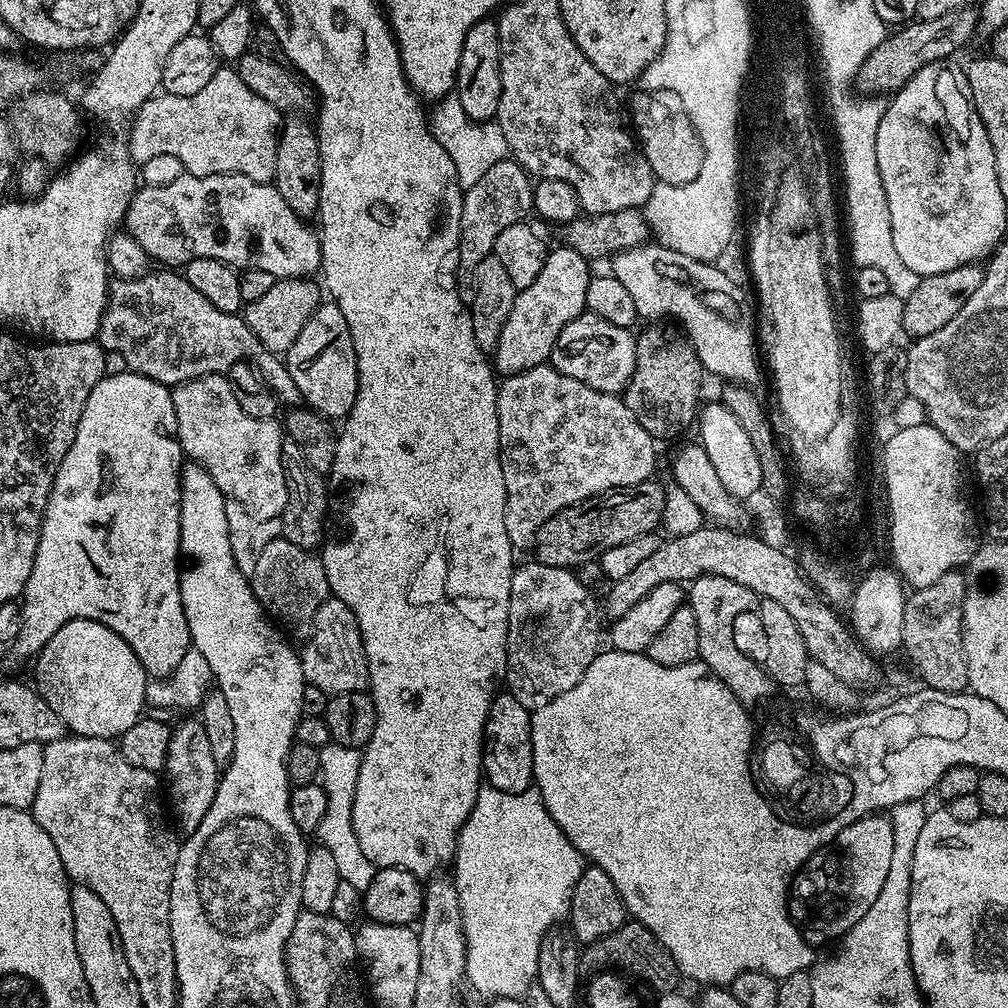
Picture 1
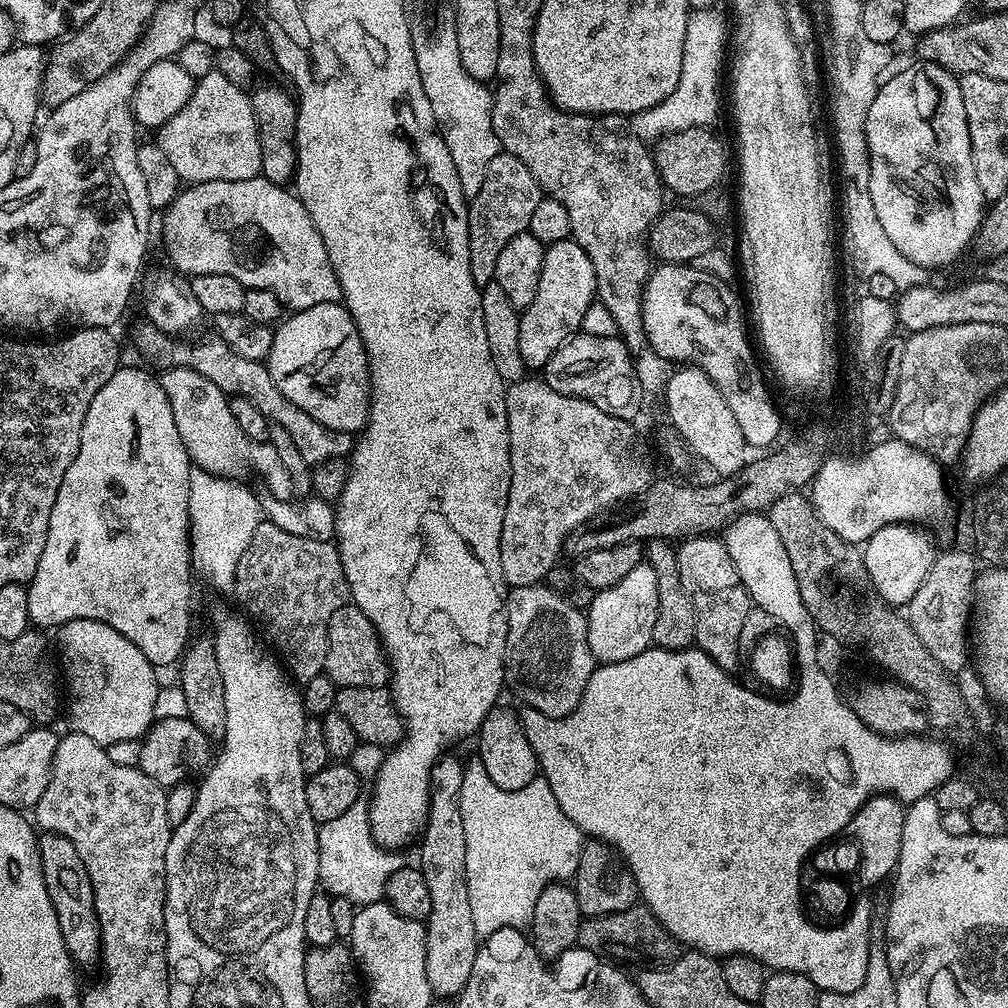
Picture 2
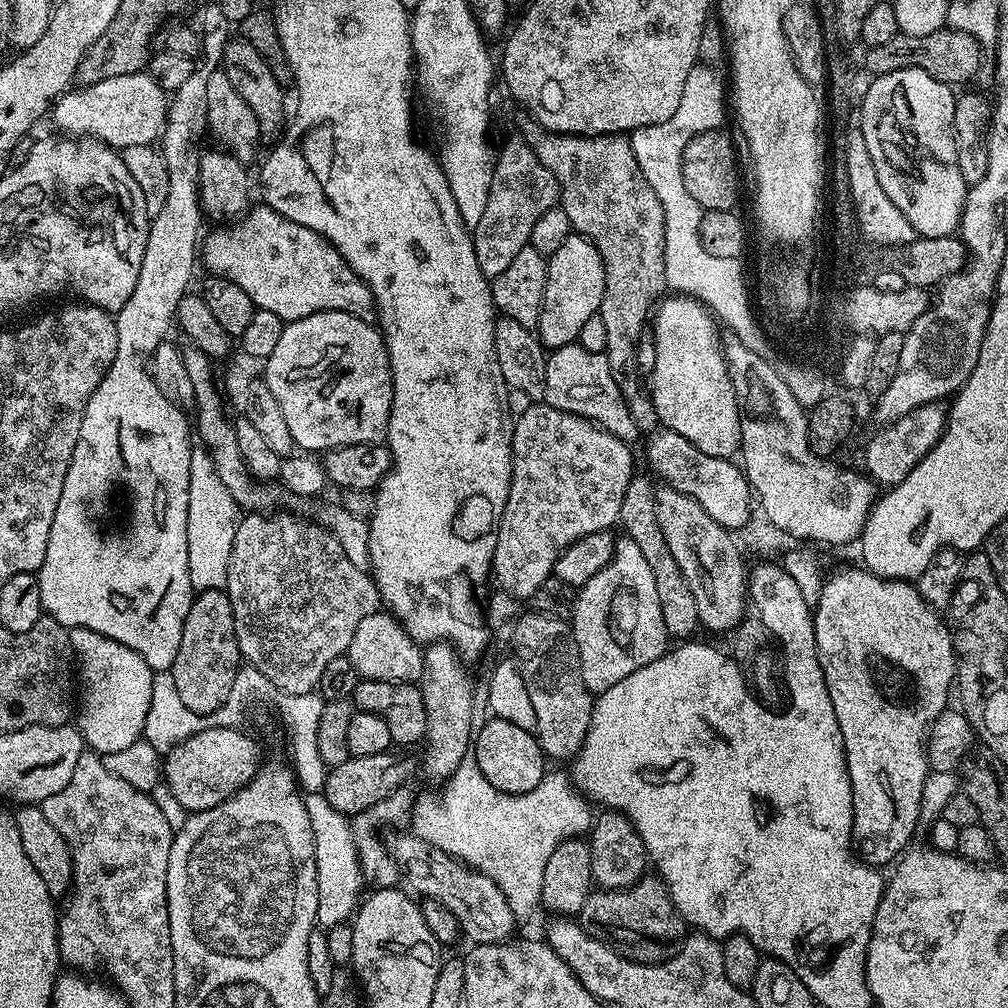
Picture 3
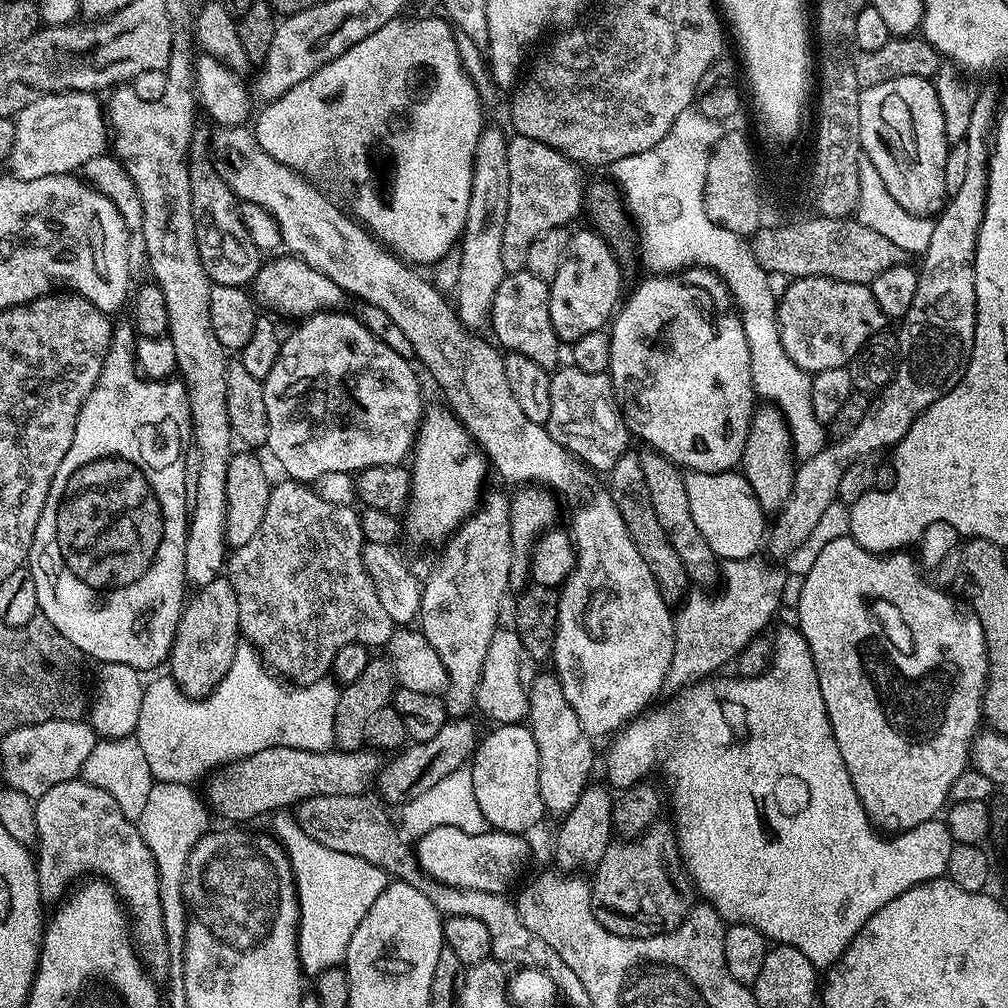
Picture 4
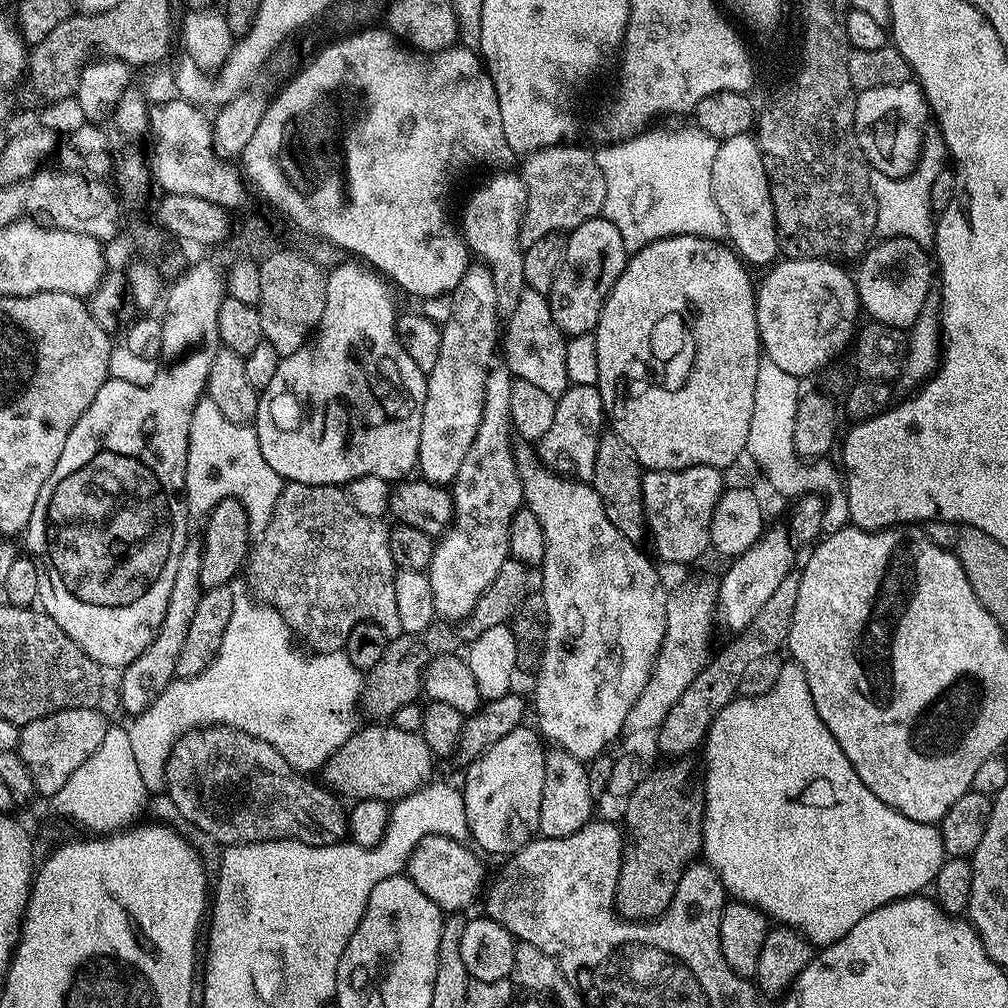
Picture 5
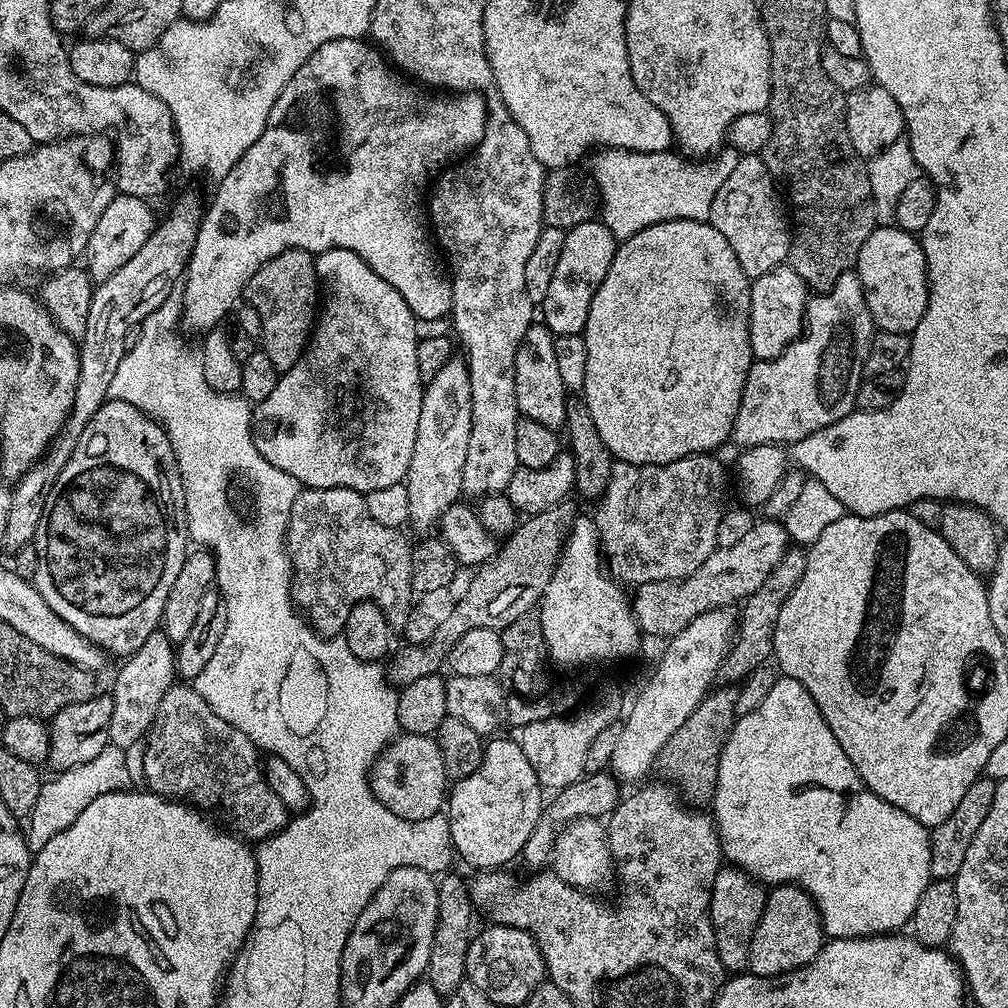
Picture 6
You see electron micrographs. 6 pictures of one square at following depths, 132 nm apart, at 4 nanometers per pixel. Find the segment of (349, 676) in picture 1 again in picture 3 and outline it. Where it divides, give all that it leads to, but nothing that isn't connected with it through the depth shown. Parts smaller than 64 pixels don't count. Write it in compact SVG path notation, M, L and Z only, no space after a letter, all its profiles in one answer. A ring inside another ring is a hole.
M377 610L356 624L346 653L360 680L416 682L424 675L424 653L387 610Z

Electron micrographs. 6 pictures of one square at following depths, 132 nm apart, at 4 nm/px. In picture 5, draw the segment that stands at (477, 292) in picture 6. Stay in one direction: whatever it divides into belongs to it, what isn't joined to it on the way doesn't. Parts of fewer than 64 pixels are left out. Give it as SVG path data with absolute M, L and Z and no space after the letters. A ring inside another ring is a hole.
M496 170L468 196L464 213L458 216L458 227L469 253L482 262L493 278L494 294L501 313L514 310L520 293L524 291L524 248L520 243L520 222L524 218L525 190L519 175L512 170ZM493 367L485 378L485 400L482 406L481 424L470 444L462 466L451 482L452 493L452 526L444 531L443 536L435 541L432 550L432 561L426 570L433 594L435 615L444 622L465 620L474 610L478 598L490 586L498 570L510 559L508 555L508 531L514 514L524 504L524 491L520 475L516 469L514 451L514 431L510 419L510 390L514 379L507 367Z

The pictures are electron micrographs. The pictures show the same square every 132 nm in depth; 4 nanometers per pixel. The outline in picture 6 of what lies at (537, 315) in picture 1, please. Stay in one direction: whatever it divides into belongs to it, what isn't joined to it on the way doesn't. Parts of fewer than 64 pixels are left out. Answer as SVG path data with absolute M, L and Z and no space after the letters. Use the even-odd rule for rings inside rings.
M596 218L565 231L562 255L558 257L558 267L554 269L554 279L546 289L546 298L542 305L542 322L553 336L578 336L583 333L586 318L590 314L590 302L594 302L594 294L598 286L602 286L606 272L610 270L610 262L617 247L618 241L614 233Z

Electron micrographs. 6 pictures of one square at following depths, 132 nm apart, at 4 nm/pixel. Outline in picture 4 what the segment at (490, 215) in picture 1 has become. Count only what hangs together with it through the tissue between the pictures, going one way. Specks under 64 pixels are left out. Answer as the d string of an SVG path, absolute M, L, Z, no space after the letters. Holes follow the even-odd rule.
M513 135L508 142L508 164L510 172L510 204L506 217L506 228L502 237L502 263L507 273L523 272L527 269L526 254L530 245L538 234L546 234L546 230L563 228L571 225L571 220L576 215L581 215L585 207L584 194L586 191L586 179L582 173L581 165L571 160L569 156L563 156L558 150L538 142L534 138Z

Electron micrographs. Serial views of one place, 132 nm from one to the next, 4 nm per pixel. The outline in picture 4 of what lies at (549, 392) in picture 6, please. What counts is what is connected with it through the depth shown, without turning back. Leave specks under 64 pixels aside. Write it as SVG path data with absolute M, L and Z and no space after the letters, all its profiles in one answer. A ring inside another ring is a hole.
M530 271L510 272L502 278L494 294L490 317L490 329L496 337L495 343L508 352L526 354L534 358L543 368L557 367L556 355L562 349L562 342L554 334L554 322L550 322L550 302L548 301L549 281L543 280Z

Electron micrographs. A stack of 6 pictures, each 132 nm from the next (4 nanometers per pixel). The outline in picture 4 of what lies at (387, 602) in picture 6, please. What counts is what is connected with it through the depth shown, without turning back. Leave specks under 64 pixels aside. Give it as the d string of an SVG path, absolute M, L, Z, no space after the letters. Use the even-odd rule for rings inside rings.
M284 478L281 481L280 485L277 483L273 487L265 518L250 542L237 547L227 557L226 579L234 586L234 594L238 594L238 622L240 623L241 637L260 653L261 661L277 677L299 686L301 684L313 684L325 679L331 673L334 654L338 654L338 650L342 650L342 646L359 642L367 644L369 649L376 650L379 644L380 647L387 645L389 638L392 637L394 625L390 616L386 614L385 607L381 605L381 599L378 598L371 576L367 573L366 566L363 565L363 548L366 541L360 525L360 512L355 507L347 508L334 502L325 502L317 494L315 487L309 486L307 483L291 478Z

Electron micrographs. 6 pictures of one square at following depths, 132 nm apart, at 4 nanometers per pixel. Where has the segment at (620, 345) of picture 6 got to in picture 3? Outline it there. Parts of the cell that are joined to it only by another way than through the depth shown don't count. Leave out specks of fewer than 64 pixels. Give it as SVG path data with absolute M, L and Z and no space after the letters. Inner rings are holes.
M672 294L661 299L650 324L650 336L656 339L650 391L663 427L687 436L706 454L732 458L740 446L740 411L716 328L717 321L707 307L698 306L693 297Z

